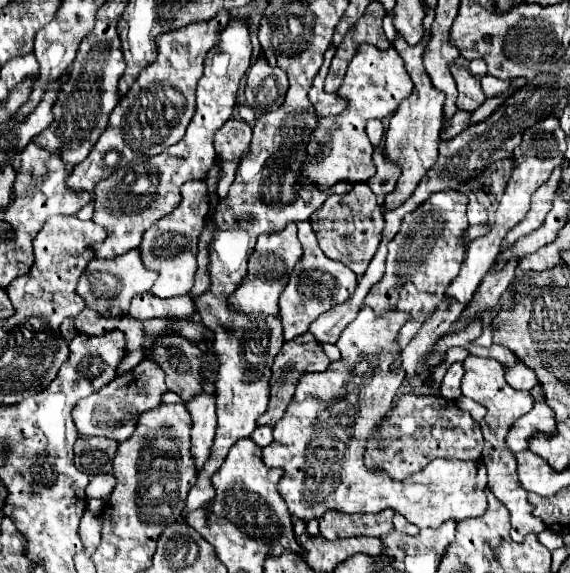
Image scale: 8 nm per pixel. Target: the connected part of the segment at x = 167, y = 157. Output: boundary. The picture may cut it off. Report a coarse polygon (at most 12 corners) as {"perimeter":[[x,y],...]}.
{"perimeter":[[232,19],[206,55],[184,139],[94,189],[94,247],[110,259],[206,177],[214,133],[250,67],[248,23]]}

